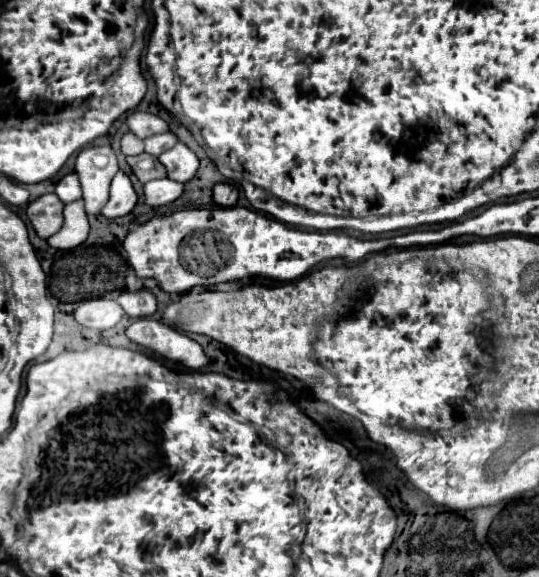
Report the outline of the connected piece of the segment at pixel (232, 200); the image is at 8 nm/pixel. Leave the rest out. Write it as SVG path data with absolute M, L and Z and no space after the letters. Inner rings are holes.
M218 183L214 187L214 193L212 193L212 199L216 205L220 207L232 207L236 205L236 199L238 199L238 189L230 183Z

